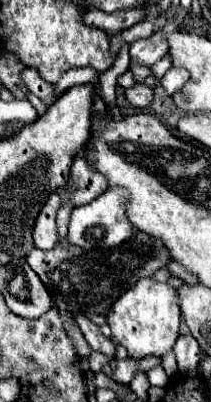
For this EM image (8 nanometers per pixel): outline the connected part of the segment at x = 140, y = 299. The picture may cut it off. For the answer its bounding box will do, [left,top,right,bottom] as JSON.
[107,278,181,358]

